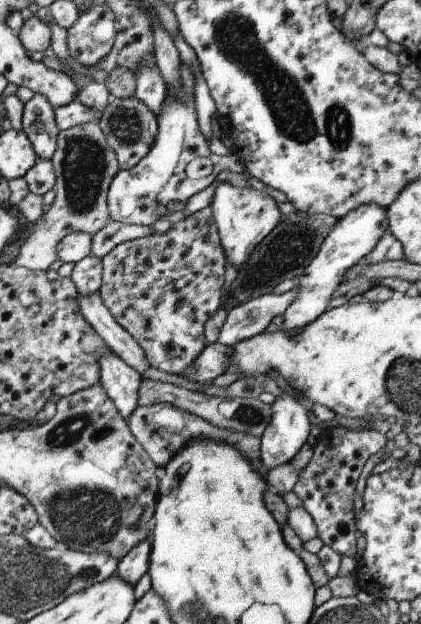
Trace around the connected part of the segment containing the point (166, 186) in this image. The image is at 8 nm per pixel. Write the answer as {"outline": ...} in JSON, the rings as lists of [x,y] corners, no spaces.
{"outline":[[[183,63],[180,73],[178,92],[168,92],[164,107],[156,117],[158,131],[149,154],[136,167],[120,169],[109,185],[106,201],[110,220],[118,220],[122,224],[151,226],[166,212],[184,210],[187,200],[193,194],[205,190],[221,170],[244,172],[244,164],[235,153],[222,157],[210,149],[197,123],[195,78]]]}

